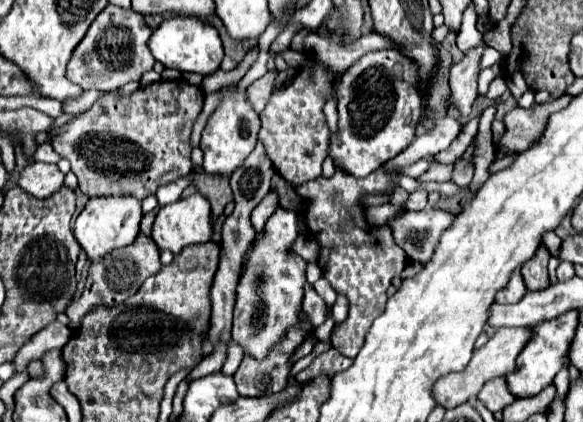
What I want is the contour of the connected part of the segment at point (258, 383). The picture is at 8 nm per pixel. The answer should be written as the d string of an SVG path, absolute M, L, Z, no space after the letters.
M300 312L300 320L296 326L290 326L286 336L266 354L266 358L262 360L256 360L252 356L244 356L240 368L236 370L234 374L234 380L236 380L236 386L238 386L238 392L240 396L260 396L260 394L278 394L286 388L288 384L288 376L290 376L290 370L292 370L292 354L296 352L296 348L312 334L312 324L308 320L308 316L304 312Z

